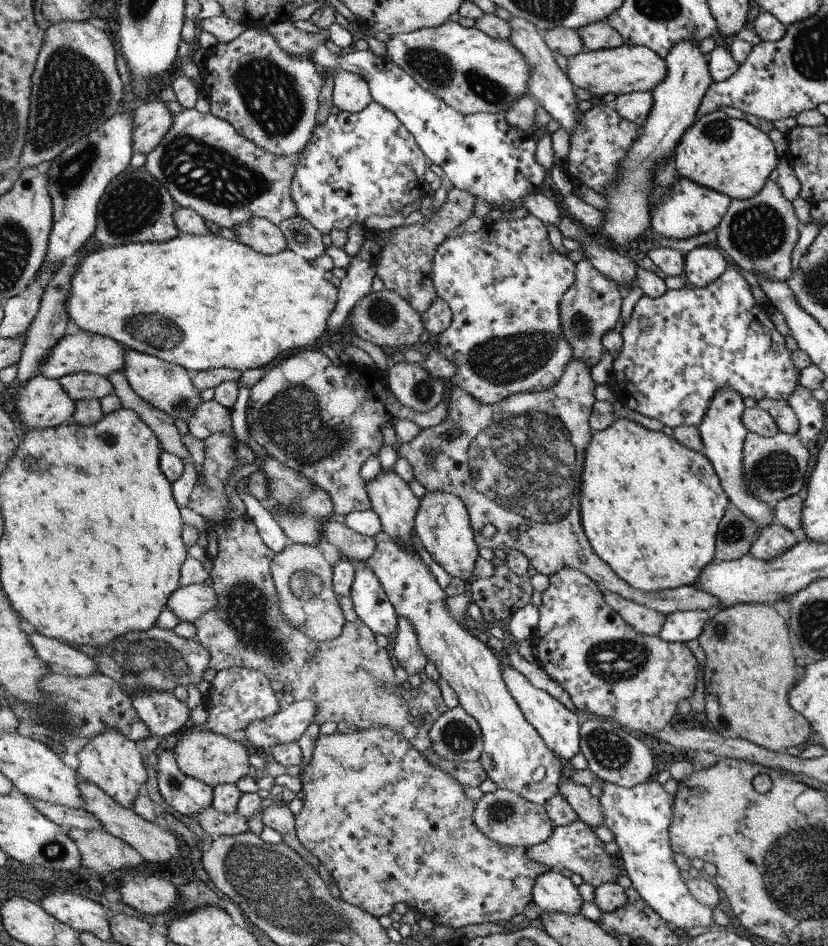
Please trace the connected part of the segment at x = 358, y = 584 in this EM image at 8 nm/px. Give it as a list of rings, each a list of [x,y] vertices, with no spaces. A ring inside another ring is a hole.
[[[353,562],[355,579],[351,586],[350,596],[354,610],[375,635],[396,634],[399,616],[378,577],[365,562]]]

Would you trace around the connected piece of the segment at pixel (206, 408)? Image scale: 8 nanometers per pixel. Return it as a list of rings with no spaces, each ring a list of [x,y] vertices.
[[[208,395],[207,399],[204,398],[204,401],[197,406],[197,410],[190,416],[187,425],[200,439],[205,439],[207,434],[218,431],[234,435],[231,427],[231,412],[232,410]]]

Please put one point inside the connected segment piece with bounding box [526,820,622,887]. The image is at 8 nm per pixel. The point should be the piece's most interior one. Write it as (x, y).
(575, 846)

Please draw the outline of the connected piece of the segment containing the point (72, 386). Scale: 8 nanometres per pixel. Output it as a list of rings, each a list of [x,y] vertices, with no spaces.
[[[72,373],[60,379],[61,385],[75,402],[82,399],[101,399],[113,392],[113,383],[105,376]]]

